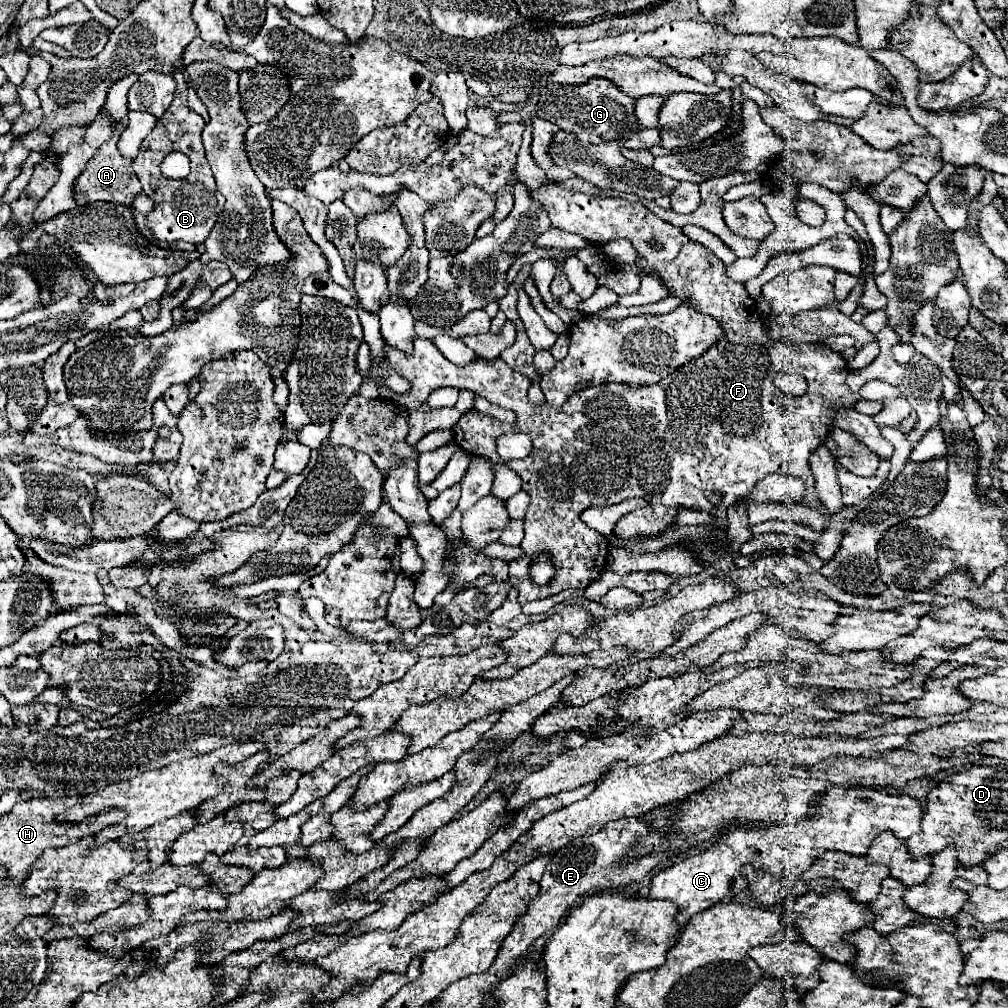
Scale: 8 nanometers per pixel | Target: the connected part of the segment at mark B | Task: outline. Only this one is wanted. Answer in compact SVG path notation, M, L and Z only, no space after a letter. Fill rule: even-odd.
M174 69L174 79L176 79L176 91L170 107L164 111L164 115L158 119L156 127L148 133L148 137L140 145L138 157L132 161L132 167L136 175L142 181L142 189L152 201L156 203L154 211L148 213L148 227L152 229L154 237L160 241L188 241L192 245L200 245L208 233L212 231L218 216L224 211L224 197L218 193L214 185L214 177L202 147L202 129L204 121L200 115L196 115L188 107L188 83L186 77L182 75L180 69ZM170 151L182 151L188 153L192 171L186 179L166 179L160 173L160 163Z

